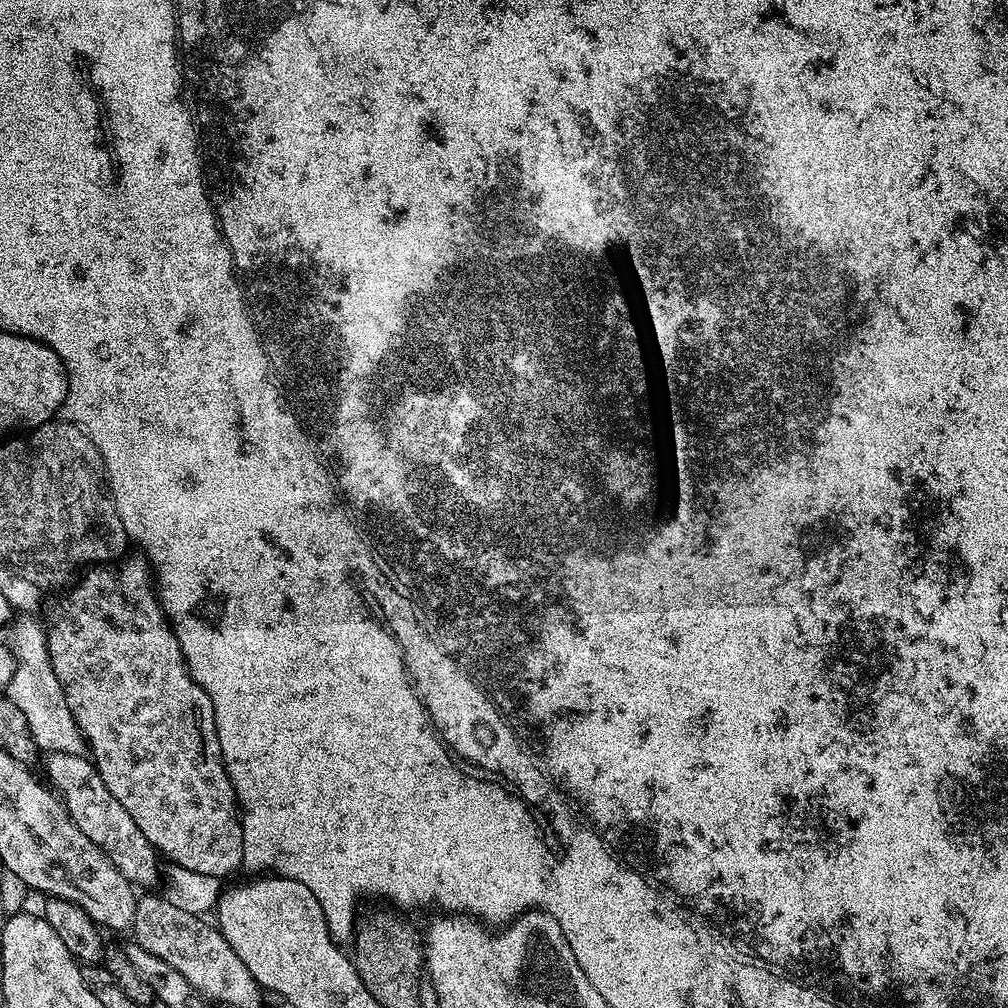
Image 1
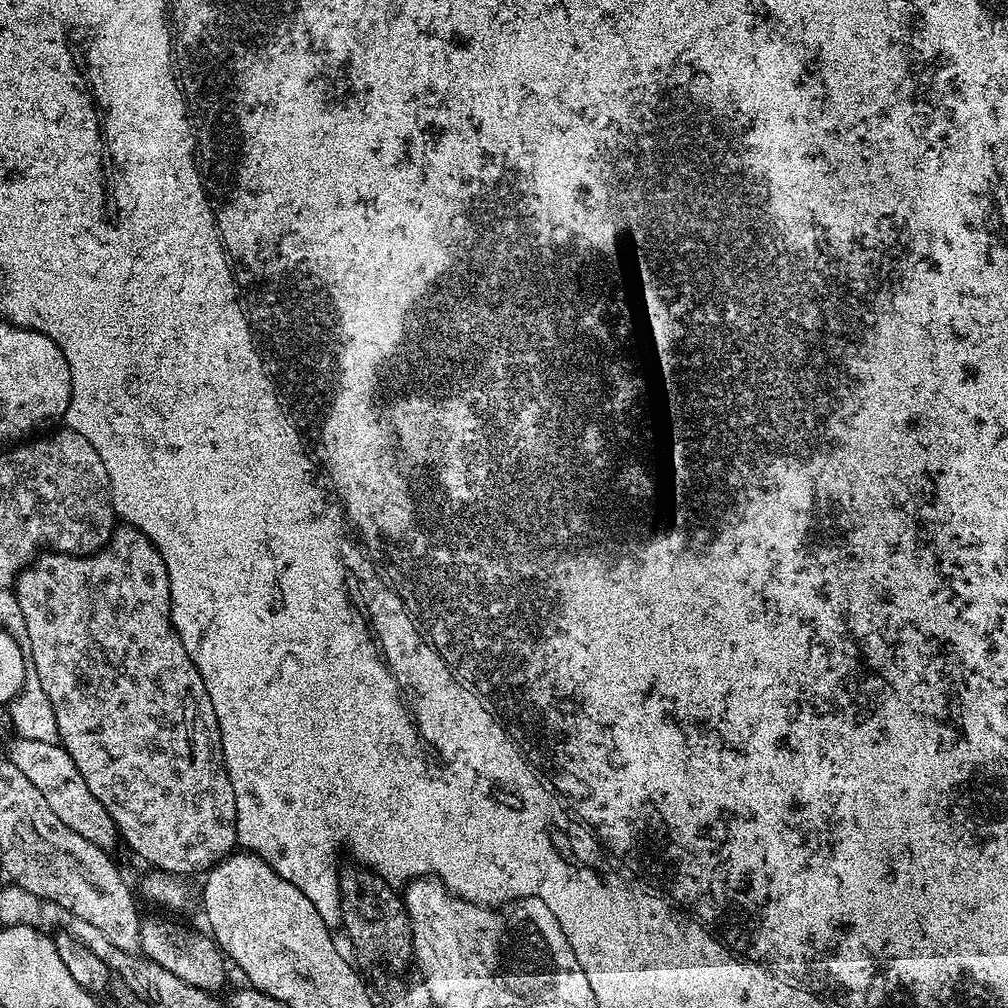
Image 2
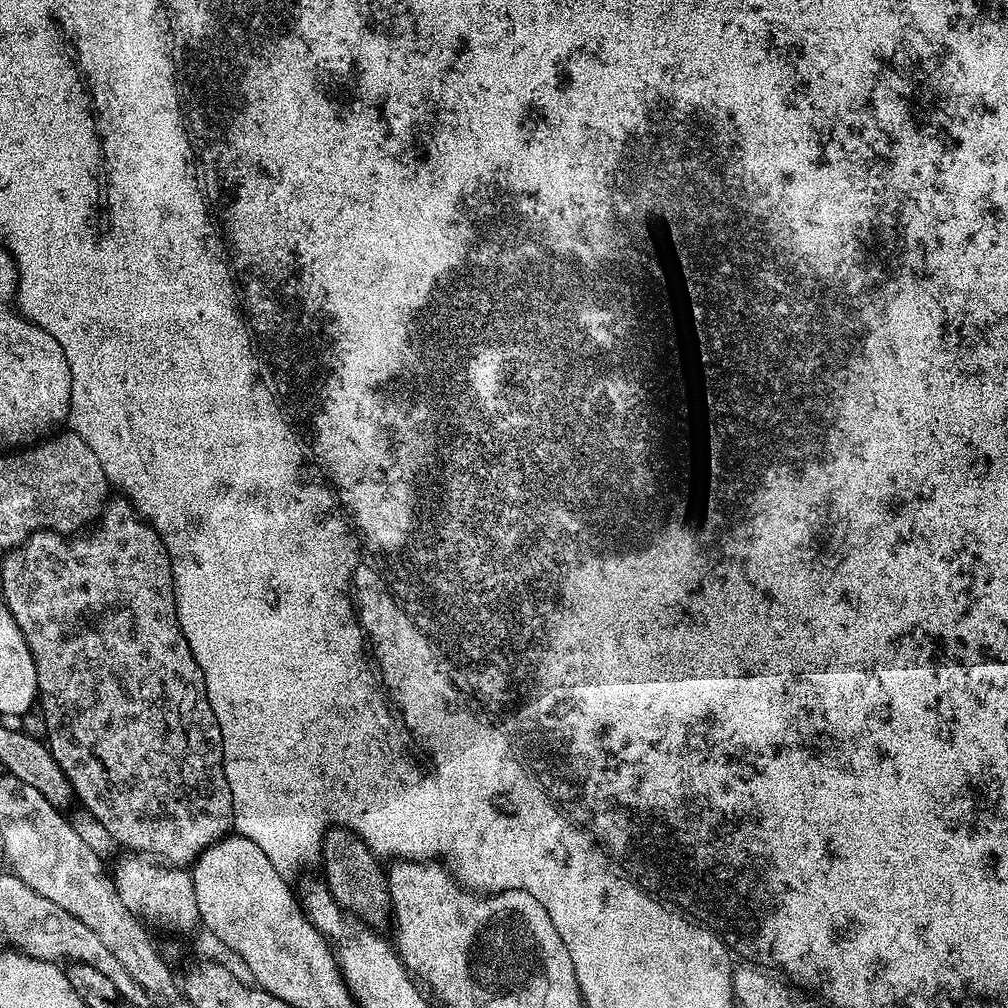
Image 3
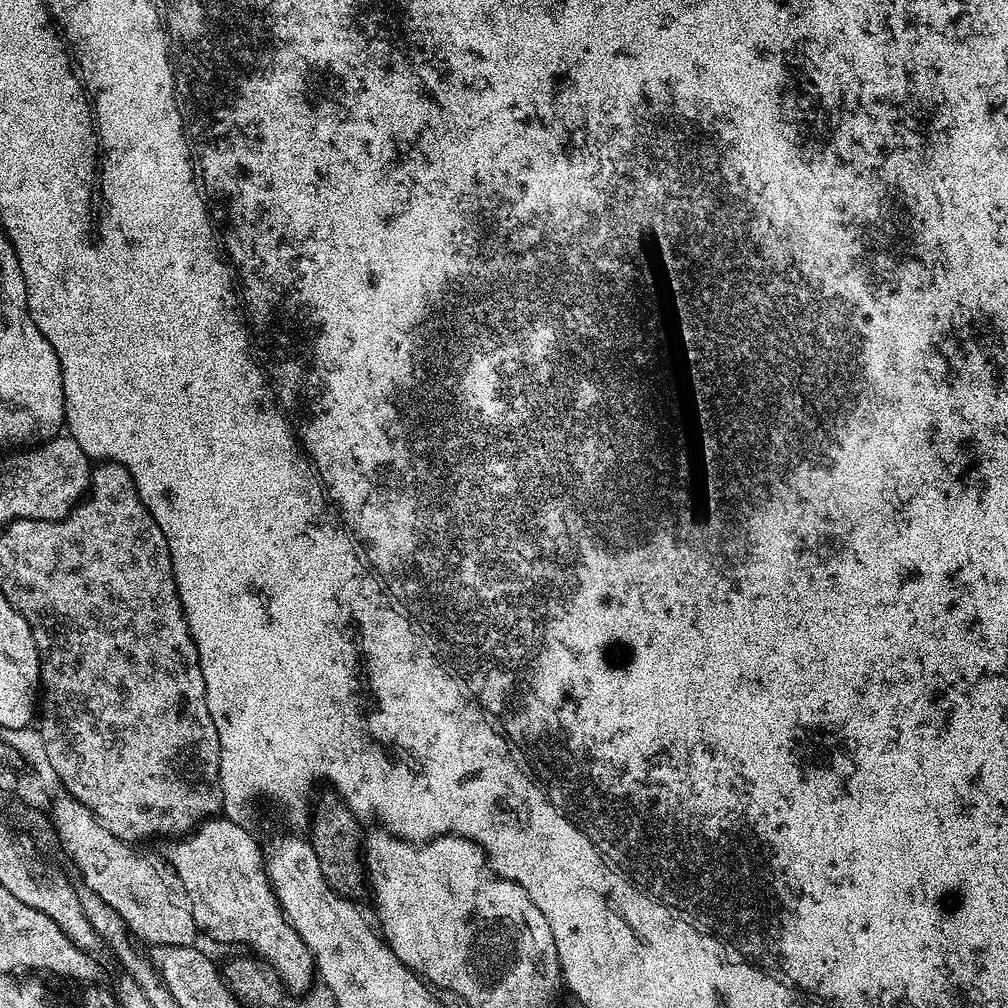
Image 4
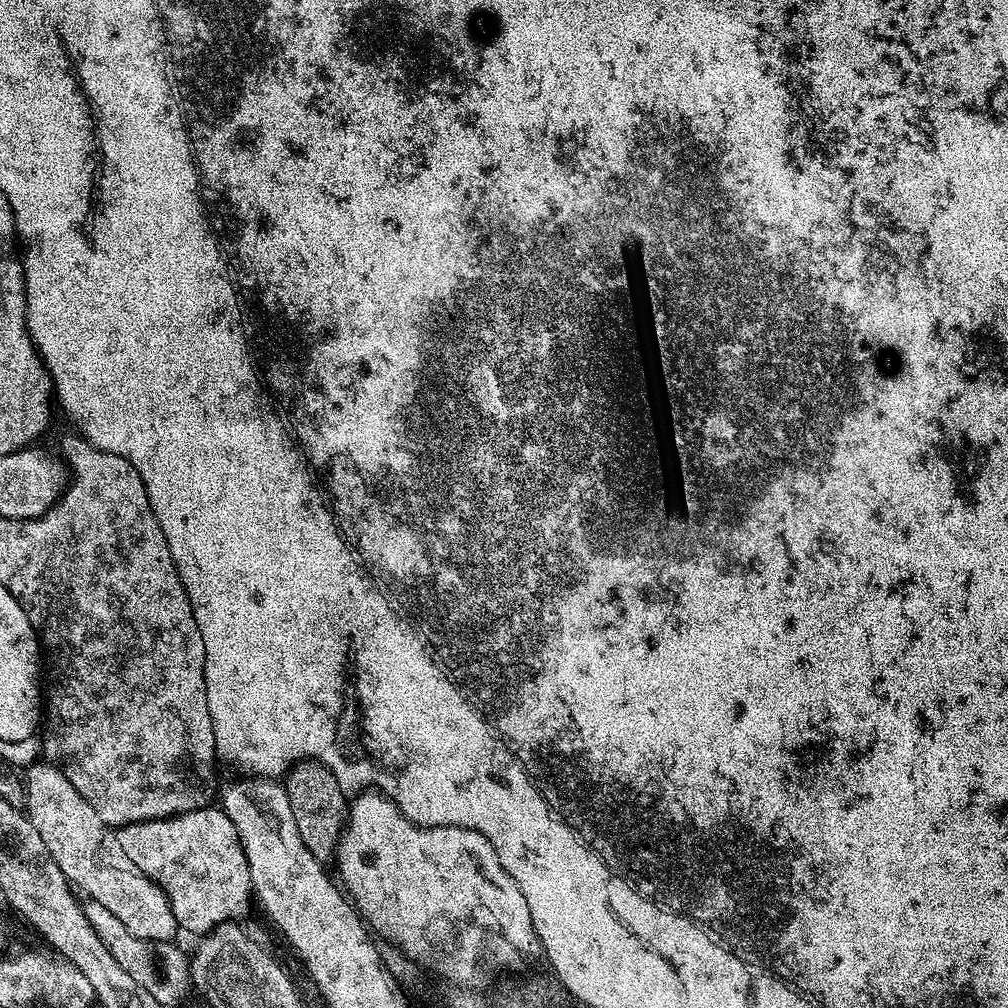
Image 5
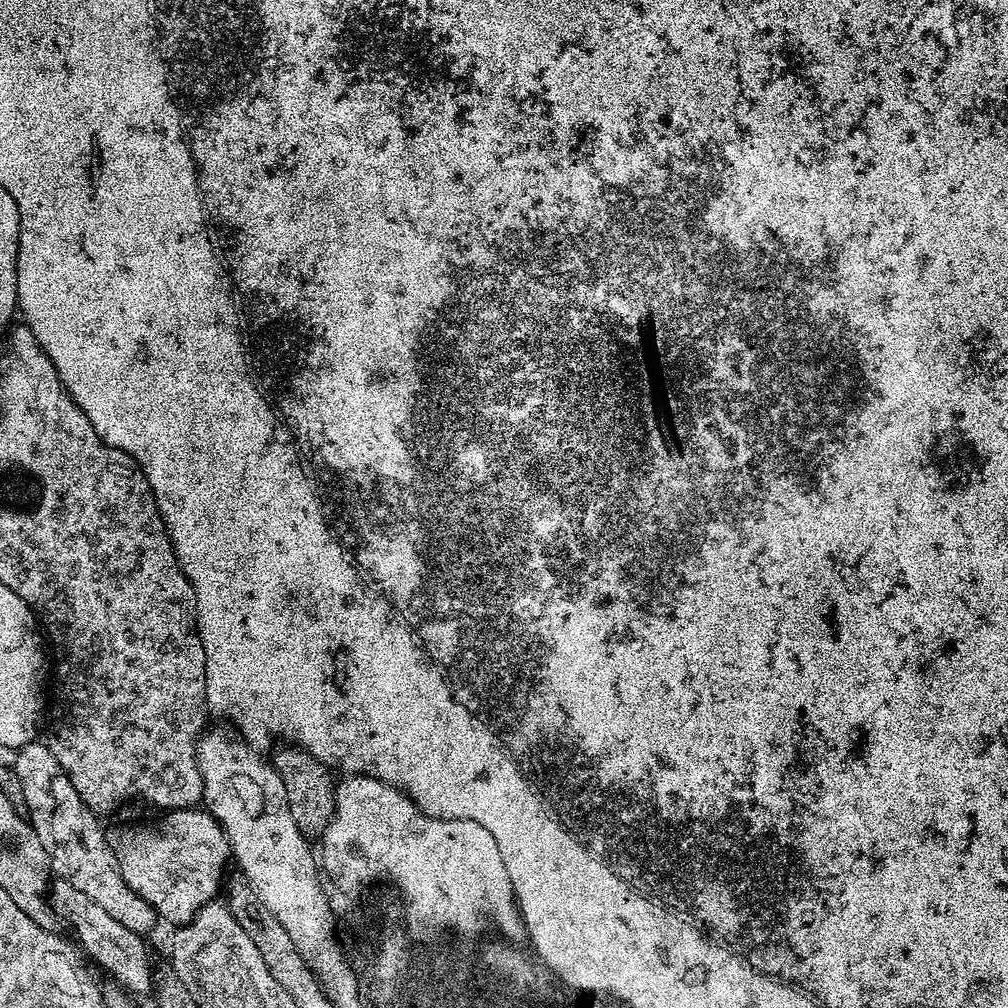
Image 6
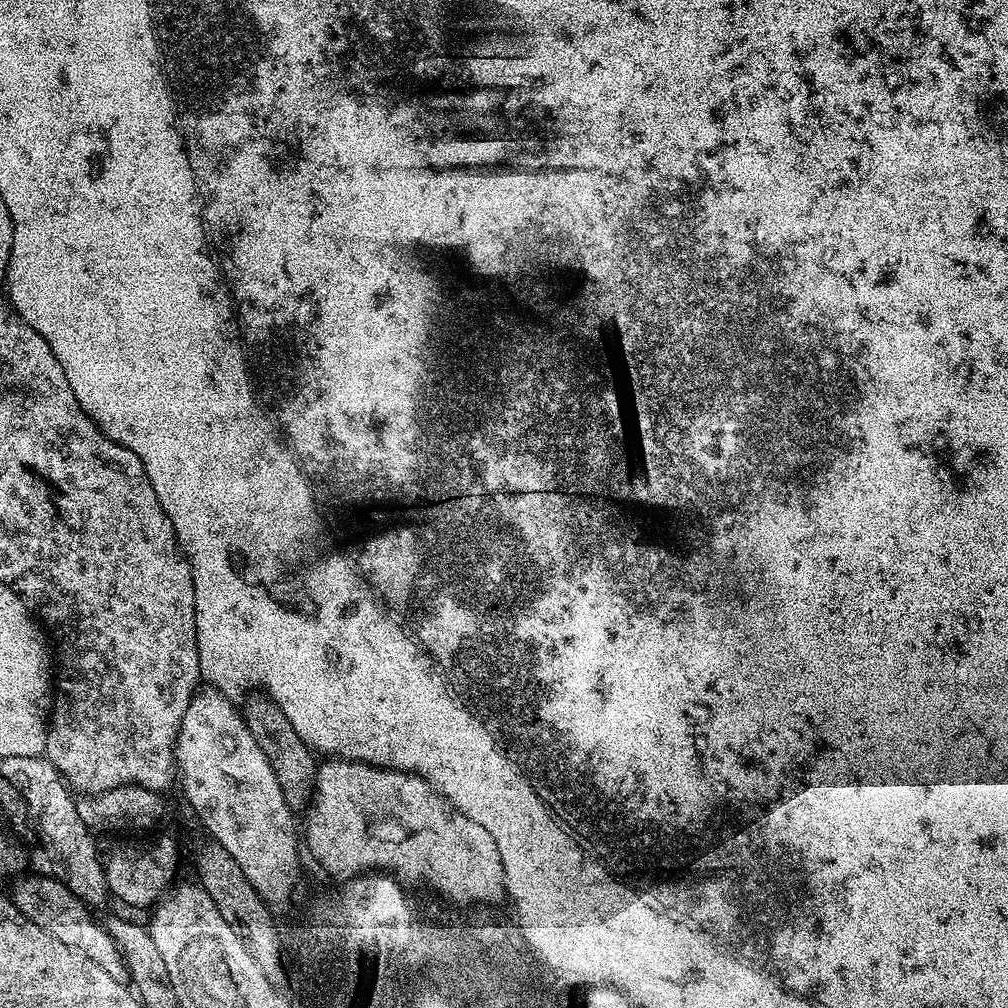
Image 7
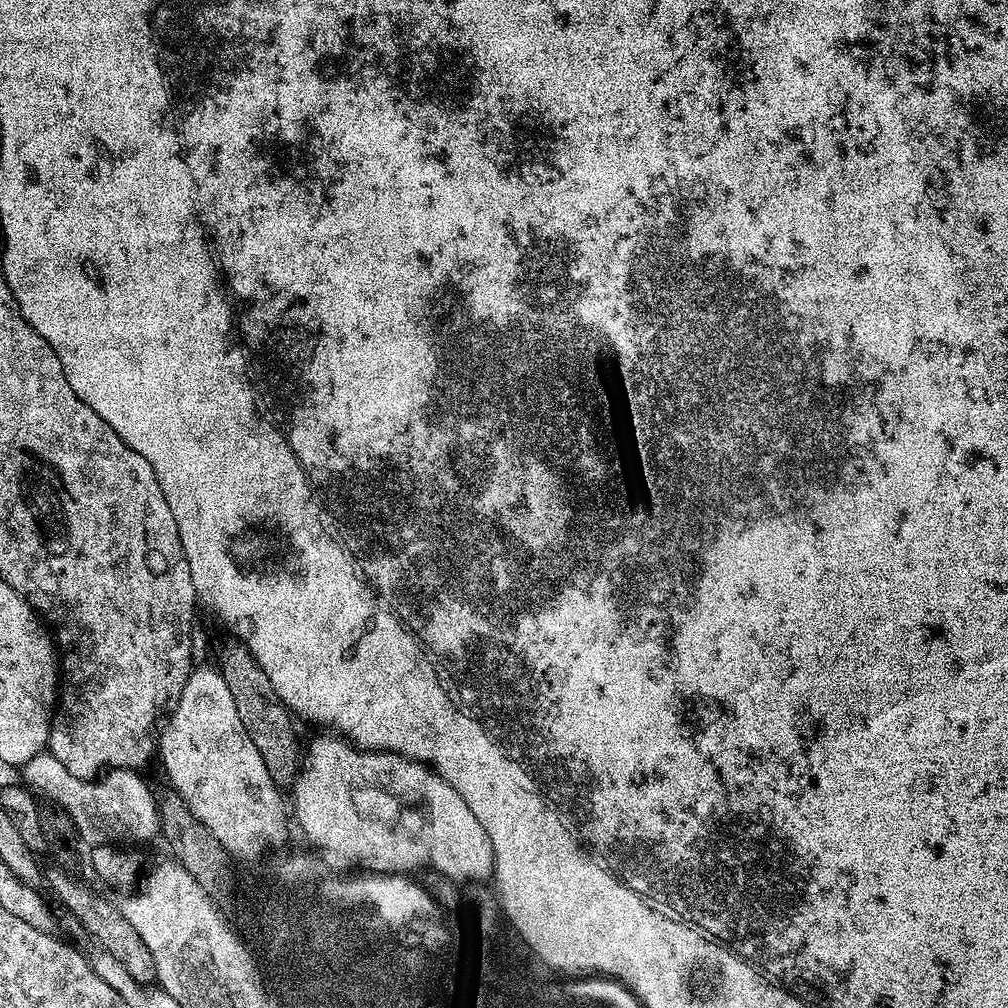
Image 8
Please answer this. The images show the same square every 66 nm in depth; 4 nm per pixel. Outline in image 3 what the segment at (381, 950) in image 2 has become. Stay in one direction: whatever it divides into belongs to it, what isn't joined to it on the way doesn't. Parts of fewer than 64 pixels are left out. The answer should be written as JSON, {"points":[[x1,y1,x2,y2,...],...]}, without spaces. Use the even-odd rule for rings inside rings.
{"points":[[331,828,324,835,320,864,324,868,323,883,328,885,330,894,340,903,341,908,369,926,384,926,389,923,392,899,388,893,388,877,385,869,380,869,381,861,368,849,368,843,362,837,348,828]]}

